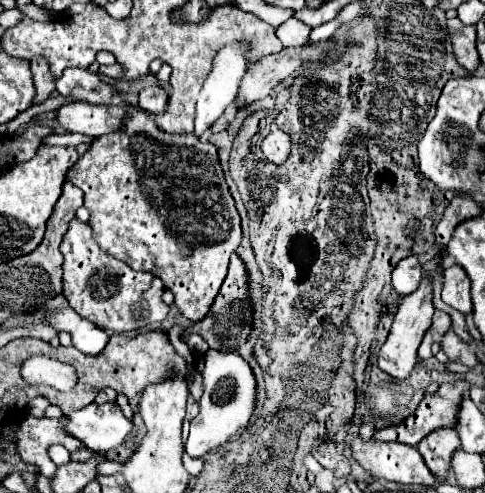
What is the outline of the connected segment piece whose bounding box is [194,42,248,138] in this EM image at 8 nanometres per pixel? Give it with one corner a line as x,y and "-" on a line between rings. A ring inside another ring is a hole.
240,42
228,44
222,48
214,60
214,68
206,78
200,98
196,102
196,120
194,134
202,138
204,132
212,128
212,124
222,116
228,104
234,102
240,80
246,72
246,56

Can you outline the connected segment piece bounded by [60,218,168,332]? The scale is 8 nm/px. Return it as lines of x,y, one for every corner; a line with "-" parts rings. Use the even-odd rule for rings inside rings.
72,220
70,228
60,244
64,256
64,298
86,320
98,328
110,332
130,332
144,328
146,324
162,322
168,314
168,306
162,302
164,284
150,272
134,272
128,264
114,260
114,256
98,248
90,224

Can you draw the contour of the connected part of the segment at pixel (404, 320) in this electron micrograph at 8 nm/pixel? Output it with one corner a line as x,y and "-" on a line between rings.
424,278
416,292
404,296
400,300
398,312
394,316
394,324
390,328
390,334
388,334
388,340
384,342
384,346
378,352
378,368
382,372
386,372
388,376
392,376
396,380
406,380
410,376
410,372
416,364
416,358
418,358
416,352
418,352
418,346
422,342
422,336
432,324
432,314
434,314
432,288
430,288
430,282
426,282
426,278

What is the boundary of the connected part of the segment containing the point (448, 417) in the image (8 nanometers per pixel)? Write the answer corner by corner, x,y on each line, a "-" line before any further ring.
444,382
440,384
440,388
434,394
424,394
422,402
418,404
418,408
400,424
396,426
386,426
374,432
374,440
382,440
382,442
400,442
406,446
416,446
422,438
426,438
426,434
430,434
432,430
438,428
452,428
456,424
456,414
458,414
458,404
460,400
468,394
468,384
466,382

